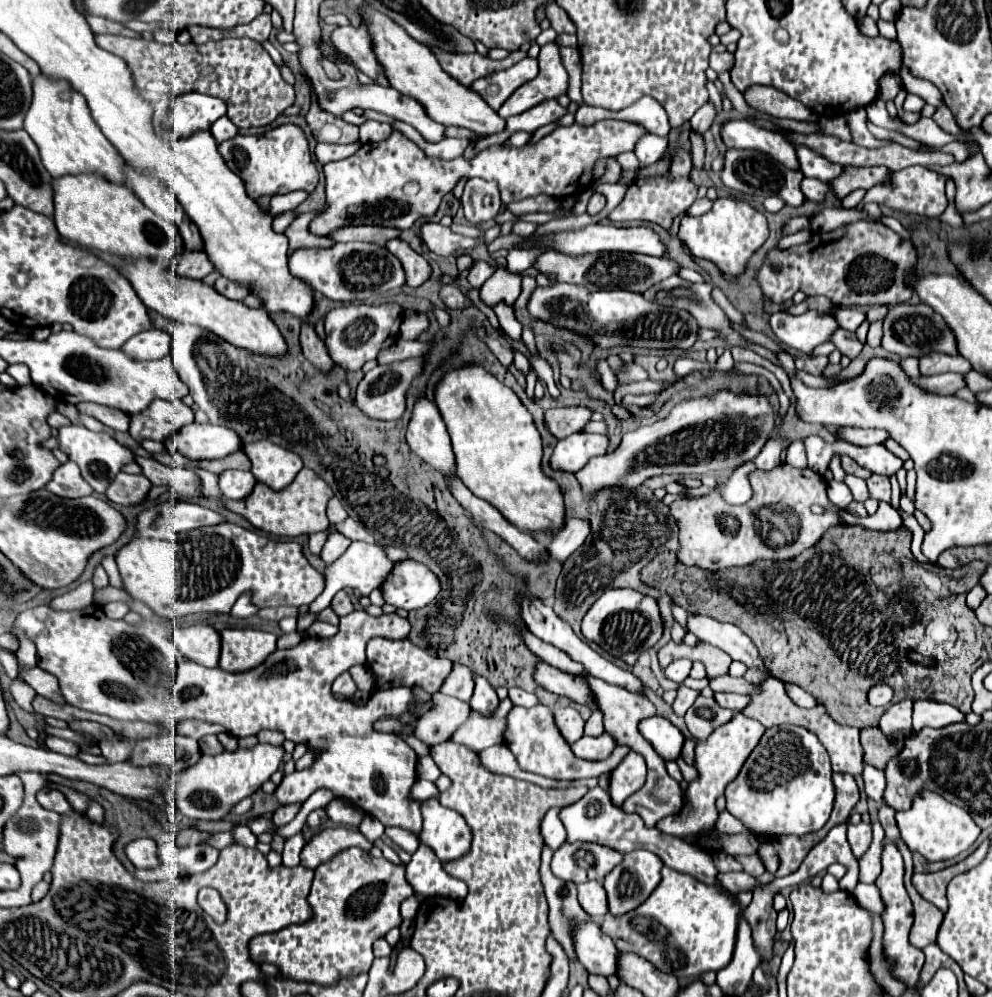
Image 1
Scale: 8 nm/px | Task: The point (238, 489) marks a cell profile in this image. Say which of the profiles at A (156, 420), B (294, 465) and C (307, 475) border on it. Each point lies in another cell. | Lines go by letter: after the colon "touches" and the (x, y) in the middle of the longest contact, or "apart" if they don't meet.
A: apart
B: touches (253, 475)
C: touches (239, 499)

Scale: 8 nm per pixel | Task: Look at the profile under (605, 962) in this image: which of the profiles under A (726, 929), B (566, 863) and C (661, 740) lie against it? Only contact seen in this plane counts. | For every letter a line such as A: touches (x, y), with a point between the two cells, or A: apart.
A: touches (608, 936)
B: apart
C: apart

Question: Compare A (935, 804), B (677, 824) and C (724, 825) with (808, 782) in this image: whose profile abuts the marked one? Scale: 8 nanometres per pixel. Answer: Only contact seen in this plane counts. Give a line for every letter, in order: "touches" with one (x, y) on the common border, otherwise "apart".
A: apart
B: touches (745, 761)
C: touches (737, 817)

